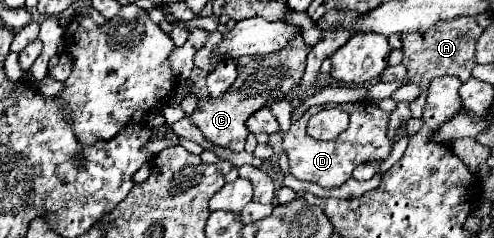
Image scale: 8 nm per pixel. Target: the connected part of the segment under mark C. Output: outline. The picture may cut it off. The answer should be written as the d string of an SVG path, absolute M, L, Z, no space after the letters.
M295 37L285 49L273 53L273 55L261 55L261 57L239 57L237 59L237 71L239 77L233 83L233 87L221 97L221 99L201 99L199 109L191 115L193 123L201 129L207 141L229 147L231 151L243 151L245 139L249 135L245 121L261 107L269 105L269 101L283 99L289 95L289 91L299 85L303 73L305 73L305 61L309 55L309 45L303 41L303 37Z

